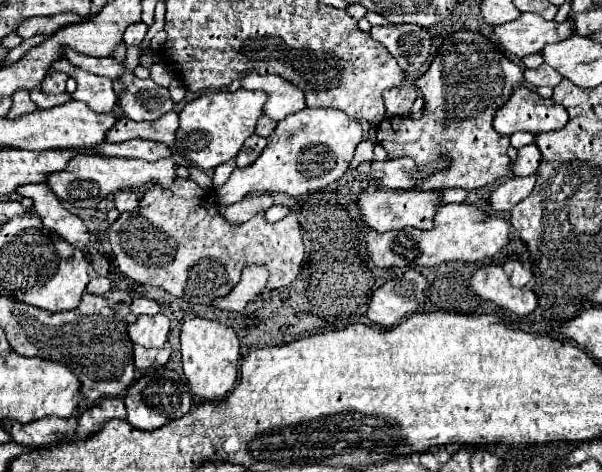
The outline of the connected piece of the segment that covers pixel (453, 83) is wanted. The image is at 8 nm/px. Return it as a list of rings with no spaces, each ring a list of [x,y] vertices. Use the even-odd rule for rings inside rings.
[[[457,31],[441,43],[431,67],[427,69],[427,73],[423,73],[415,81],[415,87],[423,95],[427,93],[423,115],[415,121],[413,119],[403,119],[403,117],[381,121],[379,129],[377,129],[379,145],[389,153],[389,159],[397,159],[397,157],[403,157],[403,155],[411,157],[417,163],[417,171],[423,171],[425,165],[435,163],[443,157],[449,161],[449,165],[445,169],[439,169],[439,171],[431,173],[425,181],[417,181],[415,191],[417,189],[419,191],[451,189],[451,187],[475,189],[475,187],[483,187],[483,185],[489,185],[489,183],[497,183],[509,173],[511,161],[507,157],[509,137],[499,135],[493,129],[493,117],[495,117],[497,109],[507,103],[513,89],[517,89],[521,83],[523,83],[523,69],[519,65],[515,65],[513,61],[509,61],[489,39],[485,39],[481,33]]]

